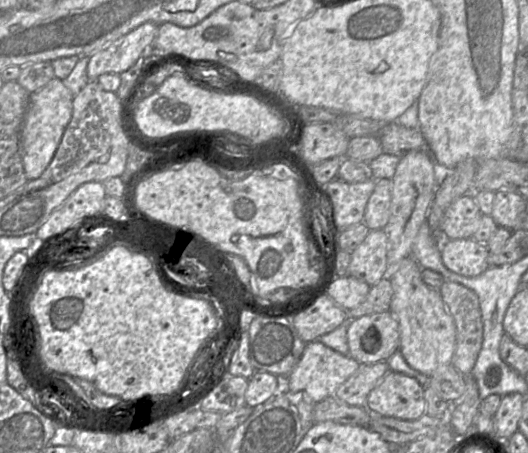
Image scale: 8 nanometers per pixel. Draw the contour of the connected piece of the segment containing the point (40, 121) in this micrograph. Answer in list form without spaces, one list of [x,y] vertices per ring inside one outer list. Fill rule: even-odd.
[[[59,78],[51,79],[43,88],[31,94],[29,107],[20,129],[21,157],[28,180],[39,178],[52,161],[70,122],[74,95]]]

